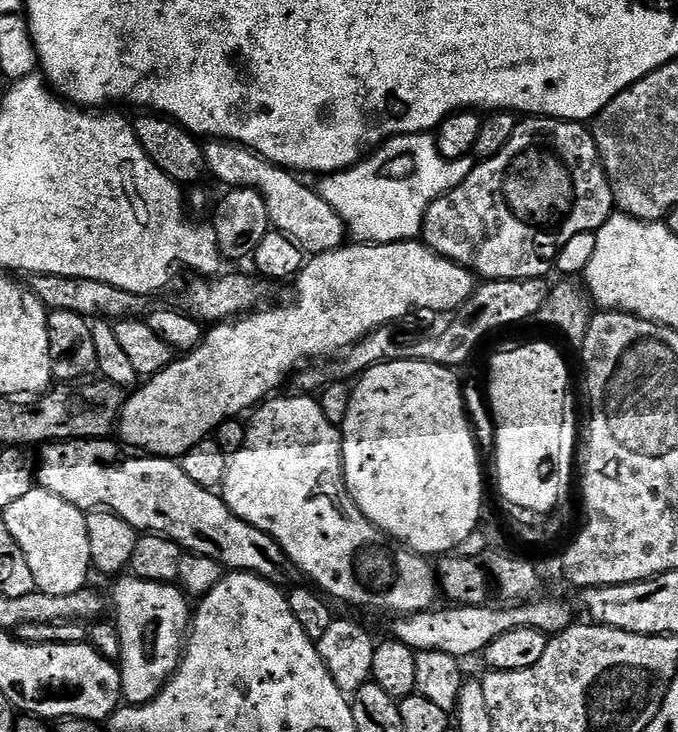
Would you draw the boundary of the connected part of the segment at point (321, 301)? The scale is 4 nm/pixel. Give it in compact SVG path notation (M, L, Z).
M352 242L335 248L333 252L312 256L294 281L296 304L253 310L239 318L209 327L194 351L173 359L172 364L158 375L147 377L146 382L141 383L124 401L118 421L119 439L132 447L129 449L140 454L165 458L184 456L186 450L209 439L222 421L243 417L263 404L280 390L275 388L282 387L288 375L289 379L309 362L323 361L320 360L323 356L339 357L363 336L369 336L387 324L403 321L403 316L408 316L419 308L429 308L432 312L445 314L455 312L472 297L472 279L474 276L471 271L432 252L423 242Z

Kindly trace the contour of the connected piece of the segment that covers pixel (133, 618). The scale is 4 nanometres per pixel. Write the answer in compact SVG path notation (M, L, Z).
M127 579L113 586L110 604L116 607L114 625L121 640L120 695L125 705L135 706L150 703L179 668L190 628L190 600L176 584Z

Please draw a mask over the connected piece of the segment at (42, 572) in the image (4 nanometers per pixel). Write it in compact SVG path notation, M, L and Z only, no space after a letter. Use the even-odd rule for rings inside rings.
M34 486L30 494L18 498L10 510L2 514L2 522L14 534L14 542L26 554L26 562L30 562L30 570L34 574L37 589L46 594L74 594L89 583L88 572L93 571L90 554L90 534L88 533L88 517L78 506L70 506L66 498L58 498L58 494L50 494L50 490Z

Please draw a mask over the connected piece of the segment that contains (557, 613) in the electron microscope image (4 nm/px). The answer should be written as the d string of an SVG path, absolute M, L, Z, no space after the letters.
M537 598L531 602L520 602L512 606L489 606L475 608L469 604L463 606L433 607L427 612L414 612L411 616L401 616L395 622L391 635L416 652L442 650L457 658L483 653L484 647L498 634L506 634L515 628L533 628L545 634L559 634L574 622L572 608L560 600Z

